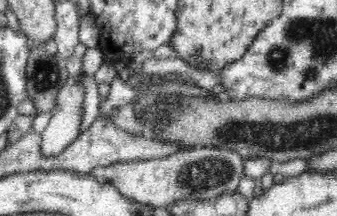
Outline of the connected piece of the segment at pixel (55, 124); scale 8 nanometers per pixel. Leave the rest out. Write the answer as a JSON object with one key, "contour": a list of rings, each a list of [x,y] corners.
{"contour":[[[68,76],[56,93],[53,115],[42,132],[41,154],[45,157],[59,155],[78,138],[85,111],[85,87],[81,76]]]}

